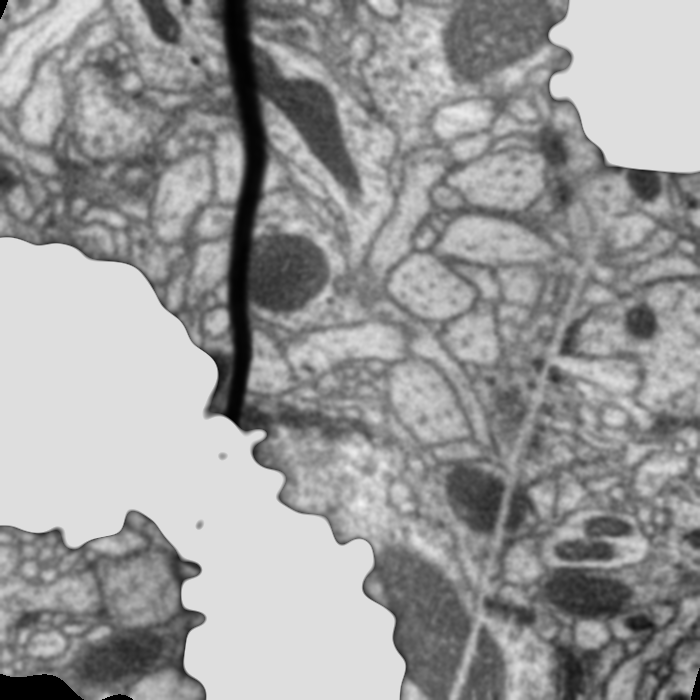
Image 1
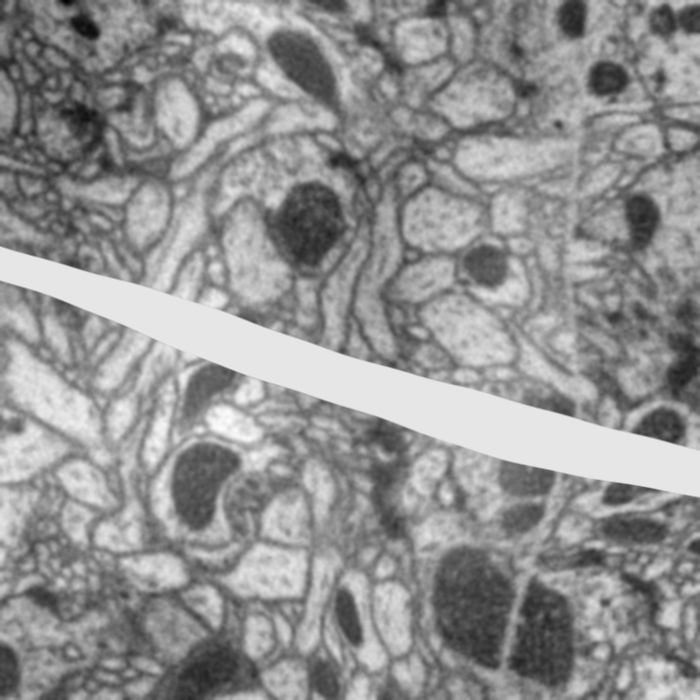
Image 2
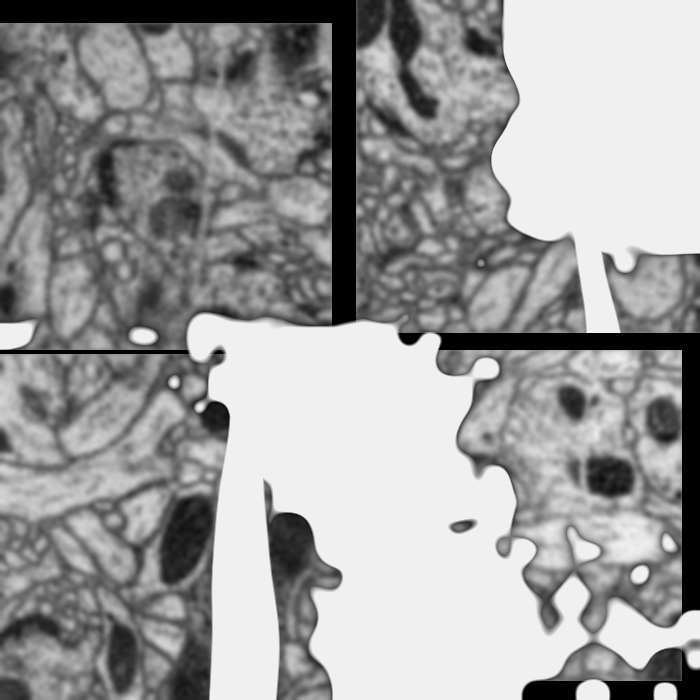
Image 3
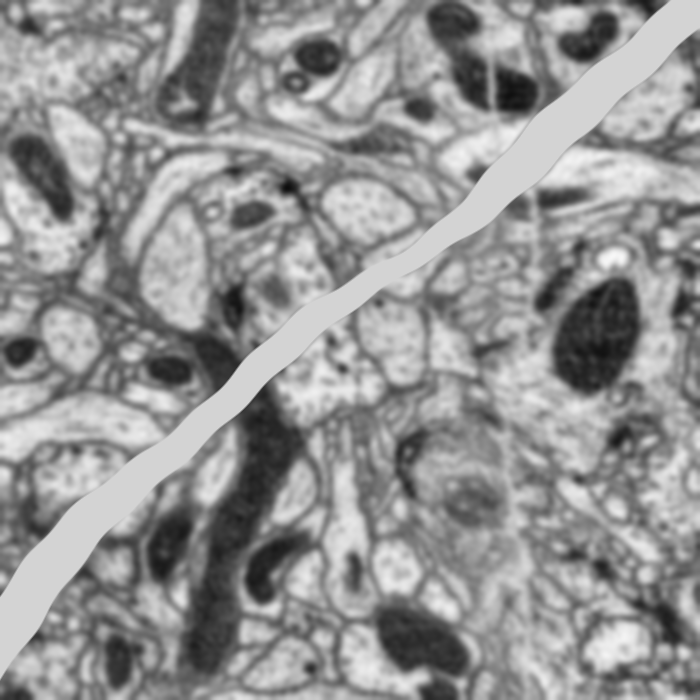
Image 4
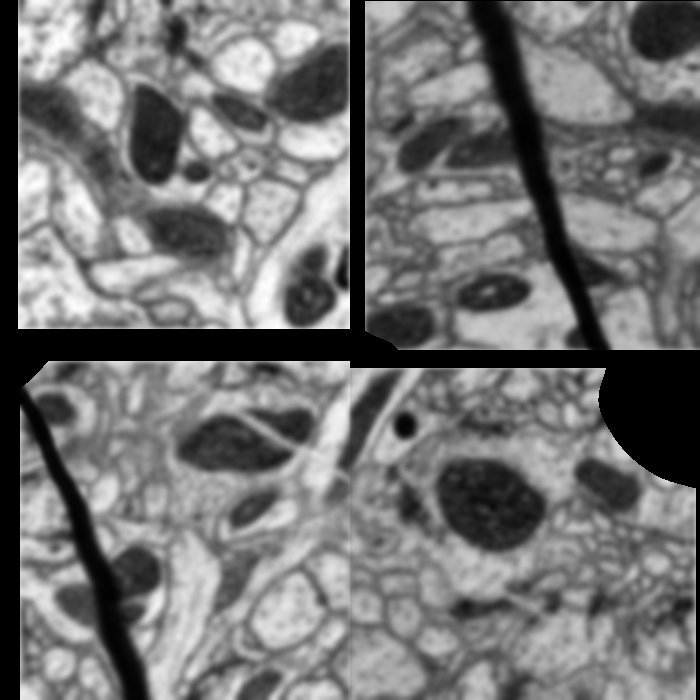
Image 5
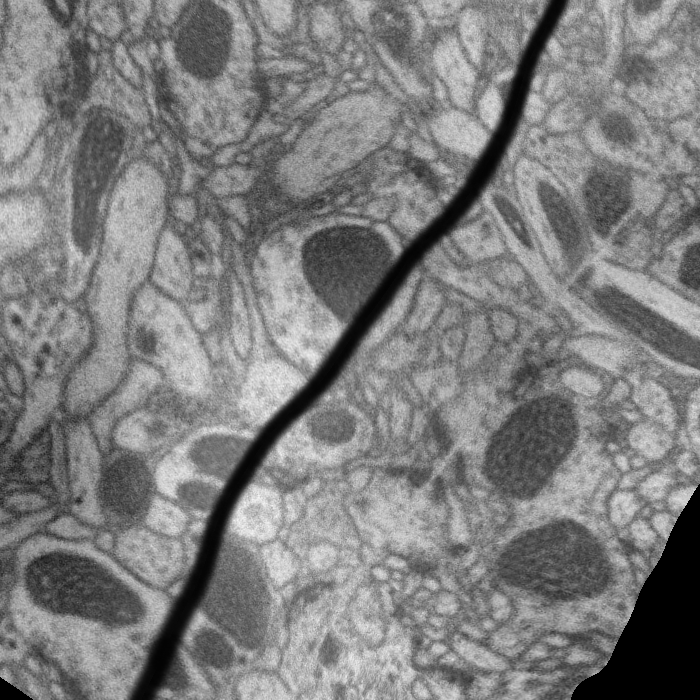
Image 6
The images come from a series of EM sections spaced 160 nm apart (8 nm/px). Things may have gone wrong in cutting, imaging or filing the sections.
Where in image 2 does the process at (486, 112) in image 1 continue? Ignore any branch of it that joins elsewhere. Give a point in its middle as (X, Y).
(417, 39)

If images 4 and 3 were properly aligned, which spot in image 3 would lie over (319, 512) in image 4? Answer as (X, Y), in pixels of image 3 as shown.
(1, 204)

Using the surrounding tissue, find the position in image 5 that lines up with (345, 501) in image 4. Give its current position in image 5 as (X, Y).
(166, 69)

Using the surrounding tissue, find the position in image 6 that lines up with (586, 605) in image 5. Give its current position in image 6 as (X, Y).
(419, 536)

